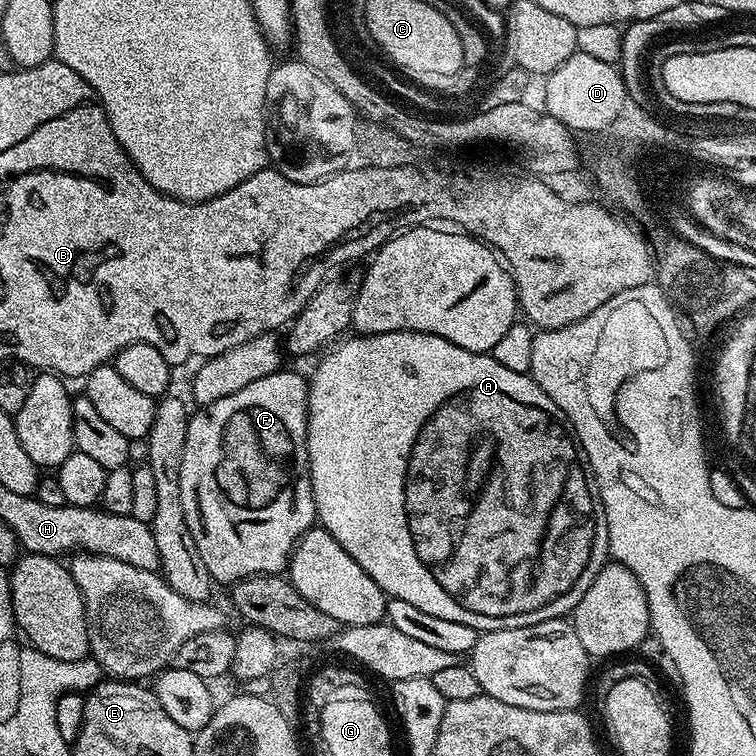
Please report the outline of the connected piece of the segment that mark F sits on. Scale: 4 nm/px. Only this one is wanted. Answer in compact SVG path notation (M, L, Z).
M281 370L274 374L266 374L266 378L258 378L258 382L250 382L250 386L242 386L242 390L234 390L234 394L226 394L226 398L218 398L218 402L201 407L188 417L186 430L186 450L182 450L182 514L186 514L186 526L190 526L190 534L194 534L194 546L206 562L206 570L213 581L220 580L225 586L231 586L247 576L274 576L287 569L292 550L300 537L317 523L316 503L312 493L312 483L308 473L308 380L296 372Z

